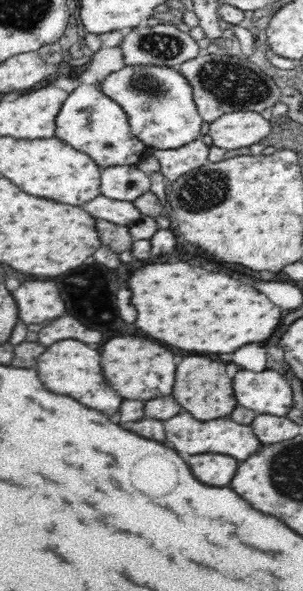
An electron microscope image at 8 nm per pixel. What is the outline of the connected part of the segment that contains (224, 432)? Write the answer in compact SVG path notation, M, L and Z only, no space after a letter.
M188 412L178 414L170 420L164 422L166 428L166 442L176 450L176 452L186 452L186 454L228 454L236 460L246 460L260 448L260 440L252 432L250 426L242 426L232 422L230 418L220 418L220 420L210 420L210 422L200 422L194 420Z

